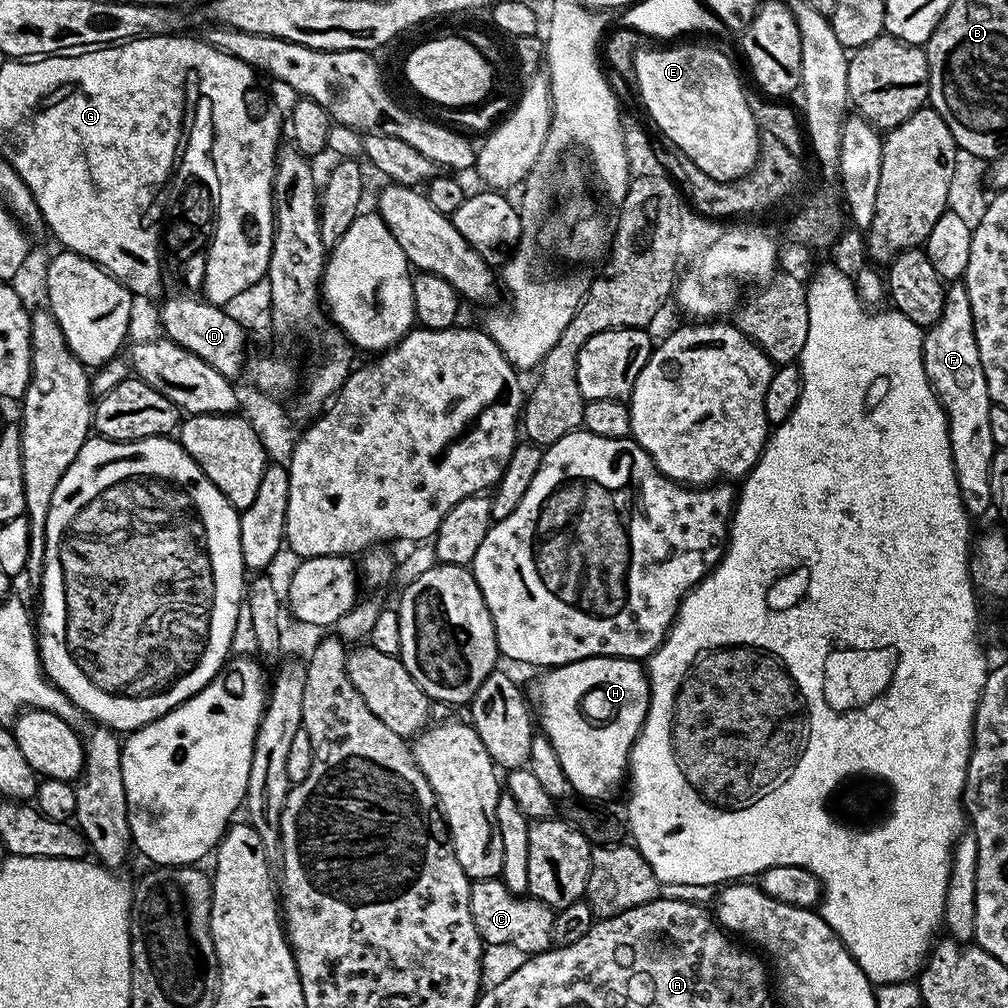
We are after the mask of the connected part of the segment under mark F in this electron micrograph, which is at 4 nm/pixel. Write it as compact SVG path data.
M952 282L947 285L942 314L924 332L924 369L926 378L944 407L944 413L948 415L950 450L964 511L973 517L980 516L987 508L989 511L993 507L990 466L997 446L994 434L990 434L990 410L993 403L986 386L986 374L982 374L978 358L974 318L970 314L970 294L966 294L963 283Z

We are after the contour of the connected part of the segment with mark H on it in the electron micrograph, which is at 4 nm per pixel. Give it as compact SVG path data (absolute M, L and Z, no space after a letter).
M591 656L585 660L578 662L570 662L563 664L557 668L547 669L543 673L544 676L540 680L540 712L538 708L538 724L542 727L543 735L547 736L553 742L561 742L560 740L568 740L572 736L571 728L576 728L576 768L580 771L580 788L579 795L587 796L590 800L603 801L604 796L608 796L620 783L625 783L626 773L629 771L628 756L632 752L634 742L638 738L638 734L644 725L644 719L648 713L648 674L645 665L639 660L625 660L618 656Z

